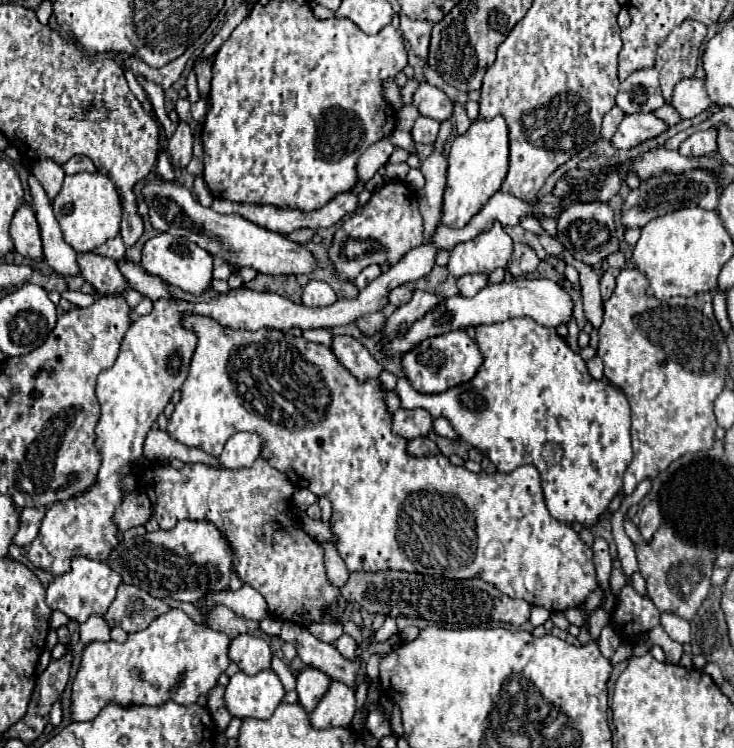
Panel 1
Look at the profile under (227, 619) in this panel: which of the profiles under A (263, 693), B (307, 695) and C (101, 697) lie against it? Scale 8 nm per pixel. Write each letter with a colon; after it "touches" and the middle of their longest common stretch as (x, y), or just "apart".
A: apart
B: apart
C: touches (219, 630)

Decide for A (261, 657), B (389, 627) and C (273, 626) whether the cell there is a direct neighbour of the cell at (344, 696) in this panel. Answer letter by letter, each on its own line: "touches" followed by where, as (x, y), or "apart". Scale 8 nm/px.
A: apart
B: apart
C: apart

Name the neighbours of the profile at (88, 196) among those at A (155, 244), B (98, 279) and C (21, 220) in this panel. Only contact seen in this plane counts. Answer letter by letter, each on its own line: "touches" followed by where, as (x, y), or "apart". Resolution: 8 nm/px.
A: apart
B: touches (86, 251)
C: apart

